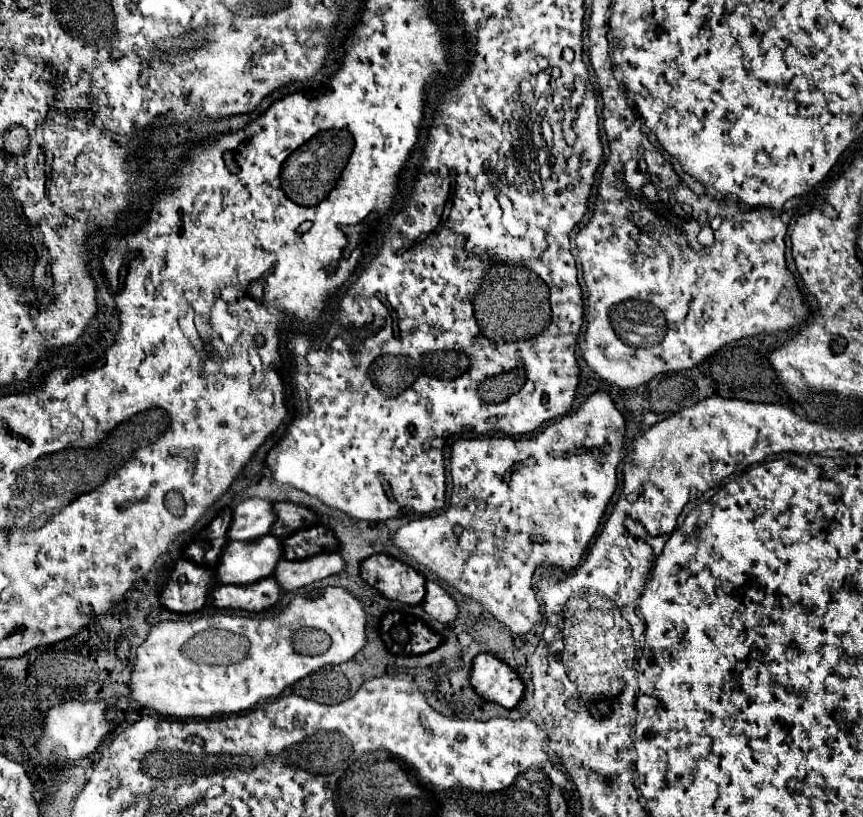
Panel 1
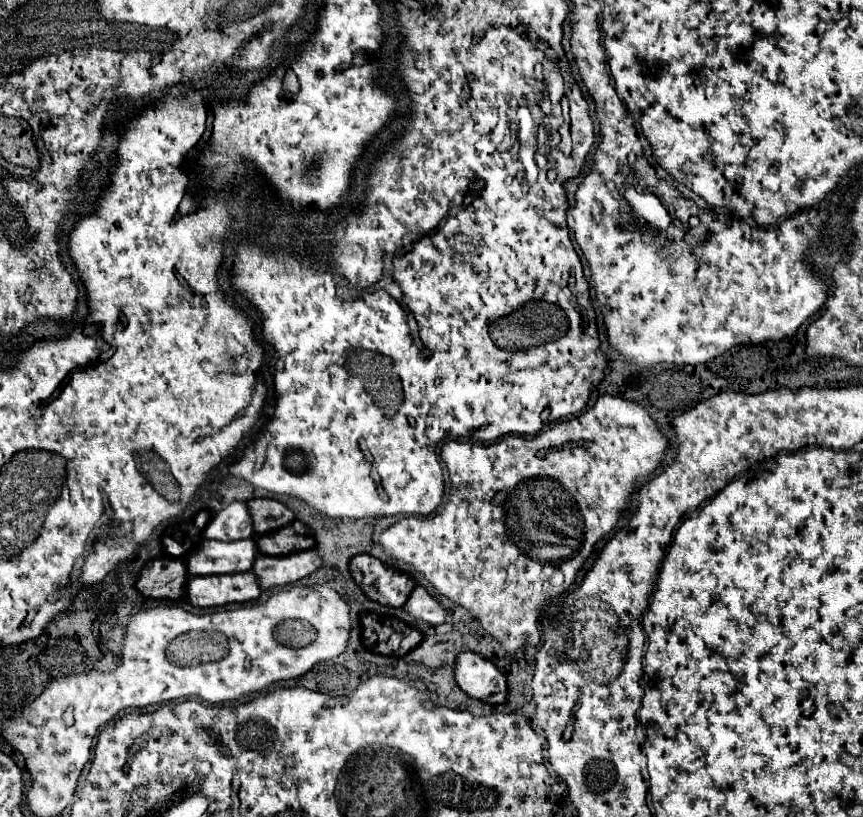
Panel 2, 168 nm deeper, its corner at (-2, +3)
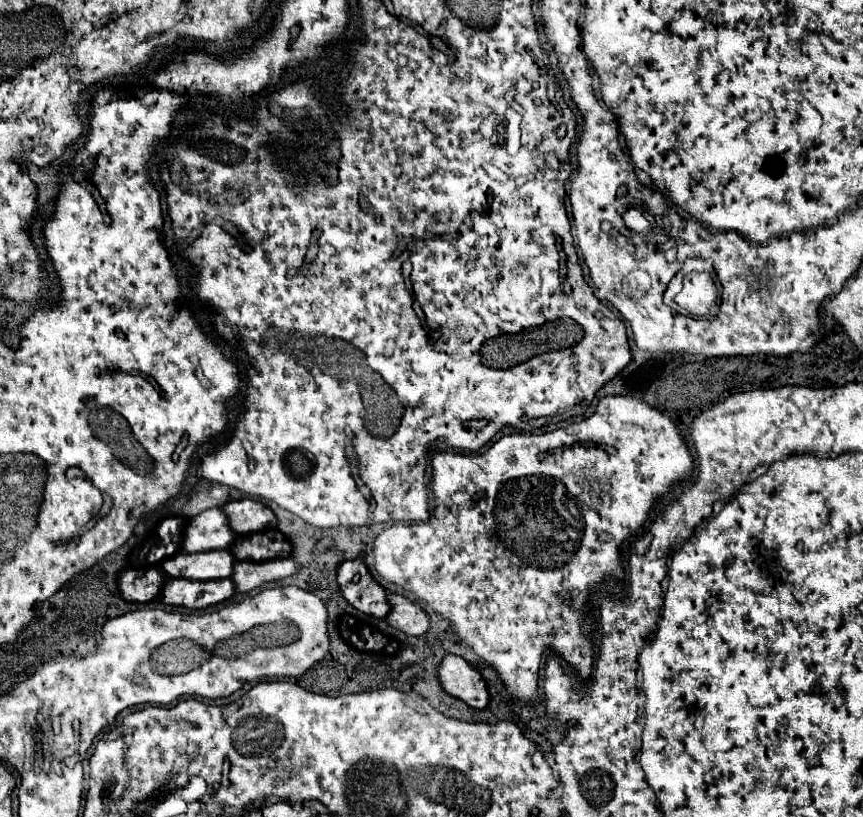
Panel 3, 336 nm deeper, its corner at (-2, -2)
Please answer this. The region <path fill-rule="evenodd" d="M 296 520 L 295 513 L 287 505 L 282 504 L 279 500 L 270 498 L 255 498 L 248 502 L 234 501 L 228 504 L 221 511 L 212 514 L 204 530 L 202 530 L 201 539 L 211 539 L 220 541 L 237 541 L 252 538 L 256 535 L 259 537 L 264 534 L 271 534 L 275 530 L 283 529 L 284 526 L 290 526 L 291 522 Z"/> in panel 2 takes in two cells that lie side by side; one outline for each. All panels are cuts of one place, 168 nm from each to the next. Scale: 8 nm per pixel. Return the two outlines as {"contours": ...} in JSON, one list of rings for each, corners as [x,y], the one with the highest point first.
{"contours":[[[[255,498],[246,502],[251,512],[254,535],[259,537],[271,534],[275,530],[290,526],[296,520],[295,513],[279,500],[270,498]]],[[[234,501],[221,511],[212,514],[202,530],[201,539],[237,541],[254,537],[251,512],[246,502]]]]}

